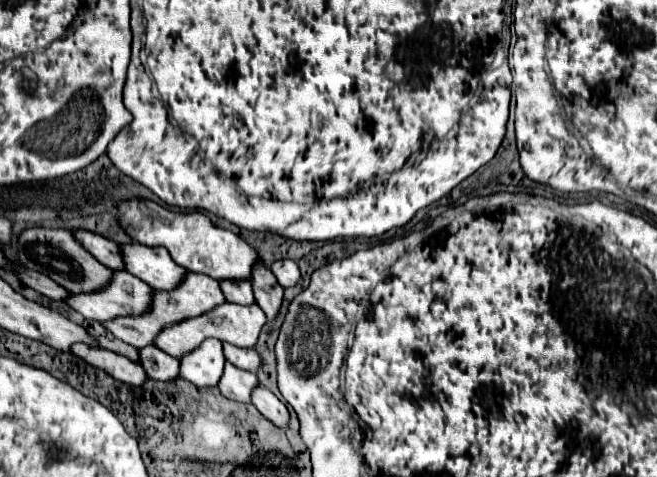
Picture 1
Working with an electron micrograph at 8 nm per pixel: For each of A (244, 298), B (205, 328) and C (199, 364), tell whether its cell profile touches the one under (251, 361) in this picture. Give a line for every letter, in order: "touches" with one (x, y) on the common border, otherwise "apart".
A: apart
B: touches (236, 345)
C: touches (223, 351)

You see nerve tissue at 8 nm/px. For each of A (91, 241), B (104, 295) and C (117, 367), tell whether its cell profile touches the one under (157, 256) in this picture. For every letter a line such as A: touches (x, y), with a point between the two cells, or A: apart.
A: touches (121, 256)
B: touches (138, 278)
C: apart

